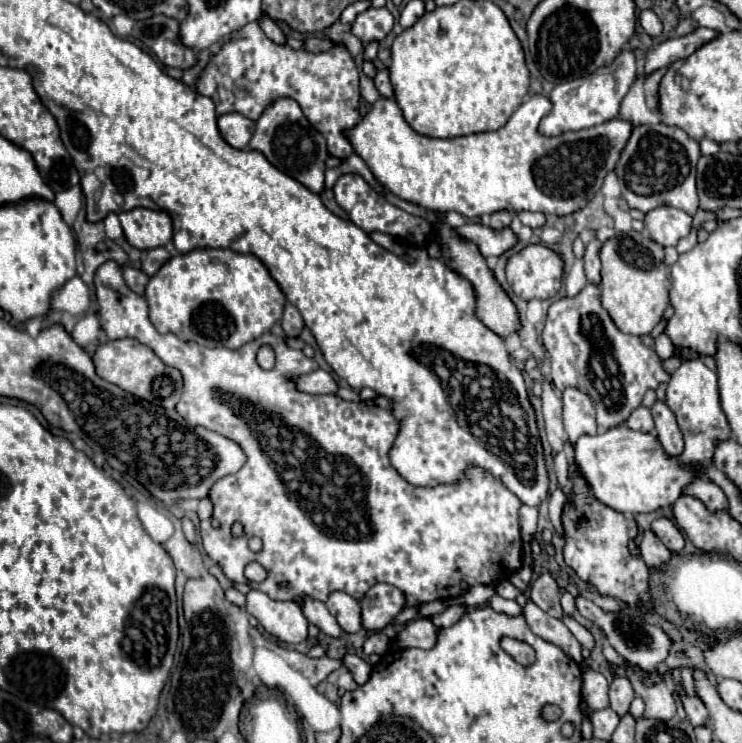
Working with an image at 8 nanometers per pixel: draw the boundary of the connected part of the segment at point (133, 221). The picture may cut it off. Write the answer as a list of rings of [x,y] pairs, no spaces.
[[[137,207],[131,211],[121,211],[119,221],[123,227],[125,239],[141,251],[163,247],[171,241],[171,235],[173,235],[171,217],[165,211]]]

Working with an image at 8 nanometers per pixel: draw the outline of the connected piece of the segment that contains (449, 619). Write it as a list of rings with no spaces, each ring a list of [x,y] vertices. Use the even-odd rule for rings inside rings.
[[[455,603],[455,605],[447,607],[447,611],[443,611],[441,615],[431,617],[431,621],[433,621],[437,627],[451,627],[451,625],[455,625],[455,623],[463,617],[463,613],[465,613],[465,611],[467,611],[467,607],[465,607],[465,605]]]

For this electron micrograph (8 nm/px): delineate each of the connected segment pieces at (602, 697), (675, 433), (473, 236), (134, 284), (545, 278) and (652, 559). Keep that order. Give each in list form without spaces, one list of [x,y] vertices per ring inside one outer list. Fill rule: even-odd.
[[[591,669],[585,671],[585,675],[583,675],[583,695],[585,695],[591,711],[609,707],[607,689],[609,689],[607,679],[601,673],[591,671]]]
[[[655,401],[651,407],[651,413],[655,421],[655,433],[663,443],[663,449],[669,455],[679,455],[679,451],[683,449],[683,435],[679,431],[673,411],[665,405],[665,401]]]
[[[465,223],[465,225],[457,227],[455,231],[461,239],[467,239],[467,241],[475,243],[483,257],[491,257],[491,255],[499,257],[507,249],[511,249],[517,241],[517,237],[513,235],[513,231],[509,227],[505,227],[501,231],[495,231],[491,227],[481,225],[481,223]]]
[[[125,267],[123,269],[123,277],[125,277],[127,285],[131,287],[131,291],[135,291],[137,295],[143,295],[149,277],[139,267]]]
[[[527,245],[507,261],[507,283],[525,301],[551,299],[561,289],[563,255],[545,245]]]
[[[653,531],[643,533],[643,541],[639,547],[641,547],[641,559],[649,569],[657,569],[671,559],[671,551],[657,539]]]

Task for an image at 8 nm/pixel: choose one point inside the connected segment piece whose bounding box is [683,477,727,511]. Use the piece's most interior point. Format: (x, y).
(707, 491)

